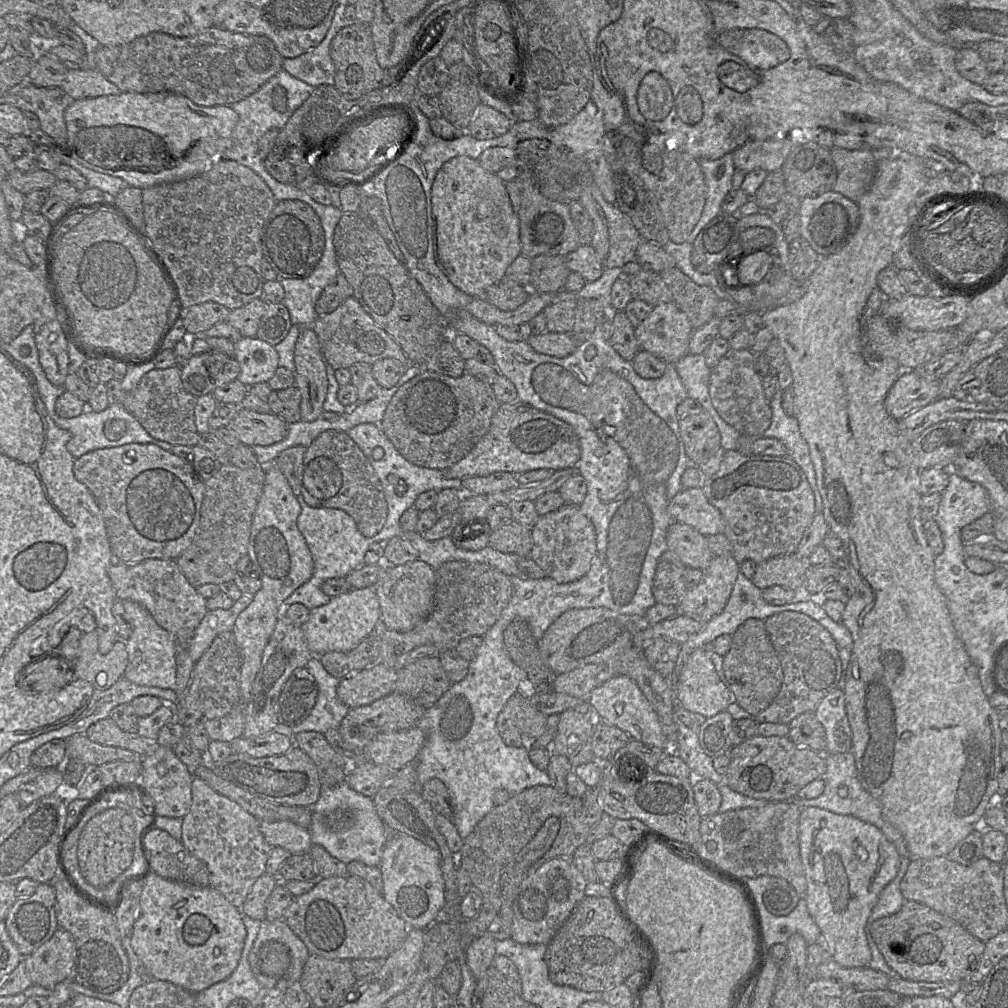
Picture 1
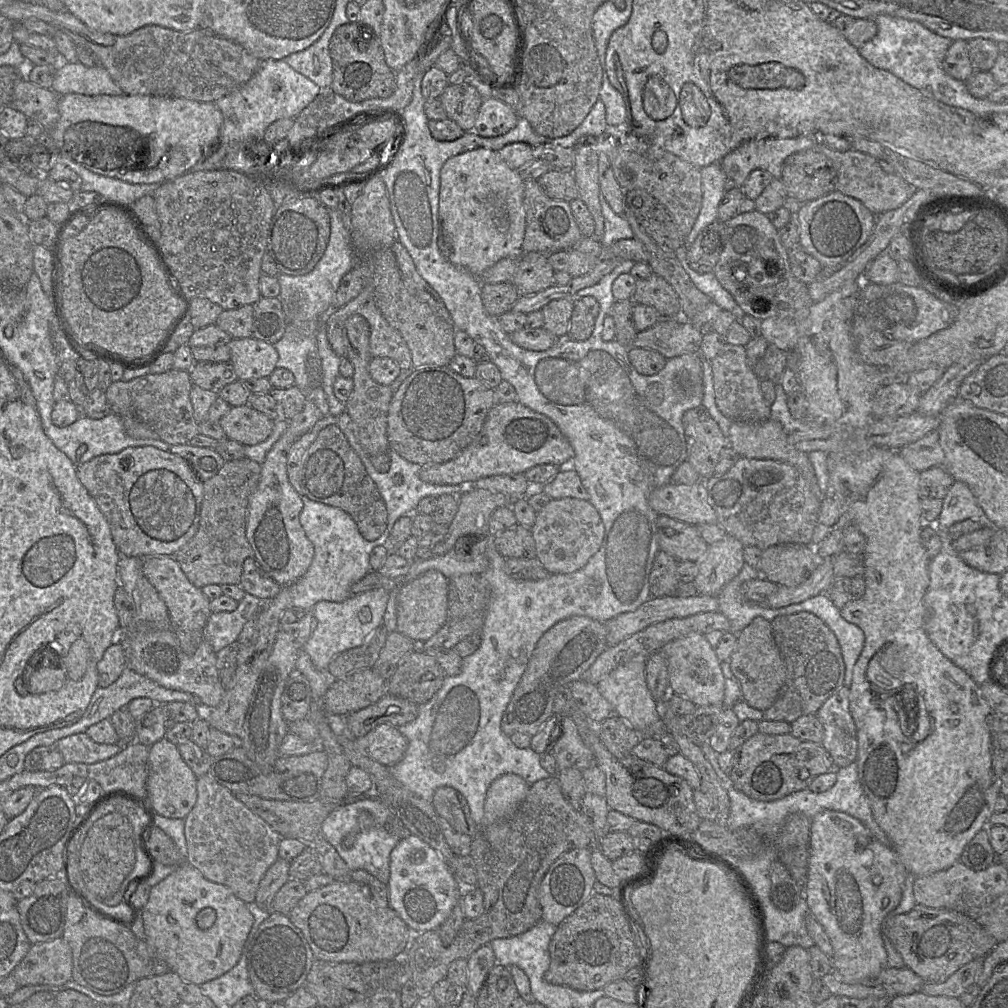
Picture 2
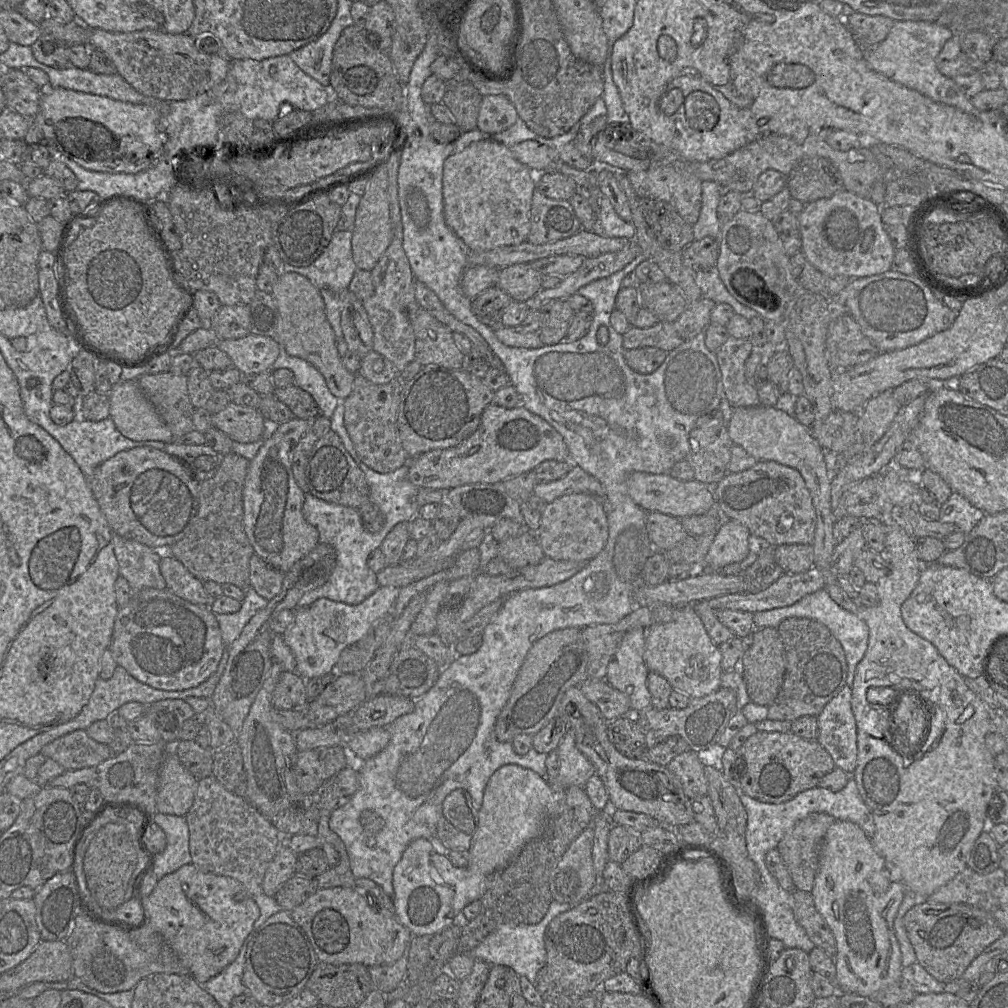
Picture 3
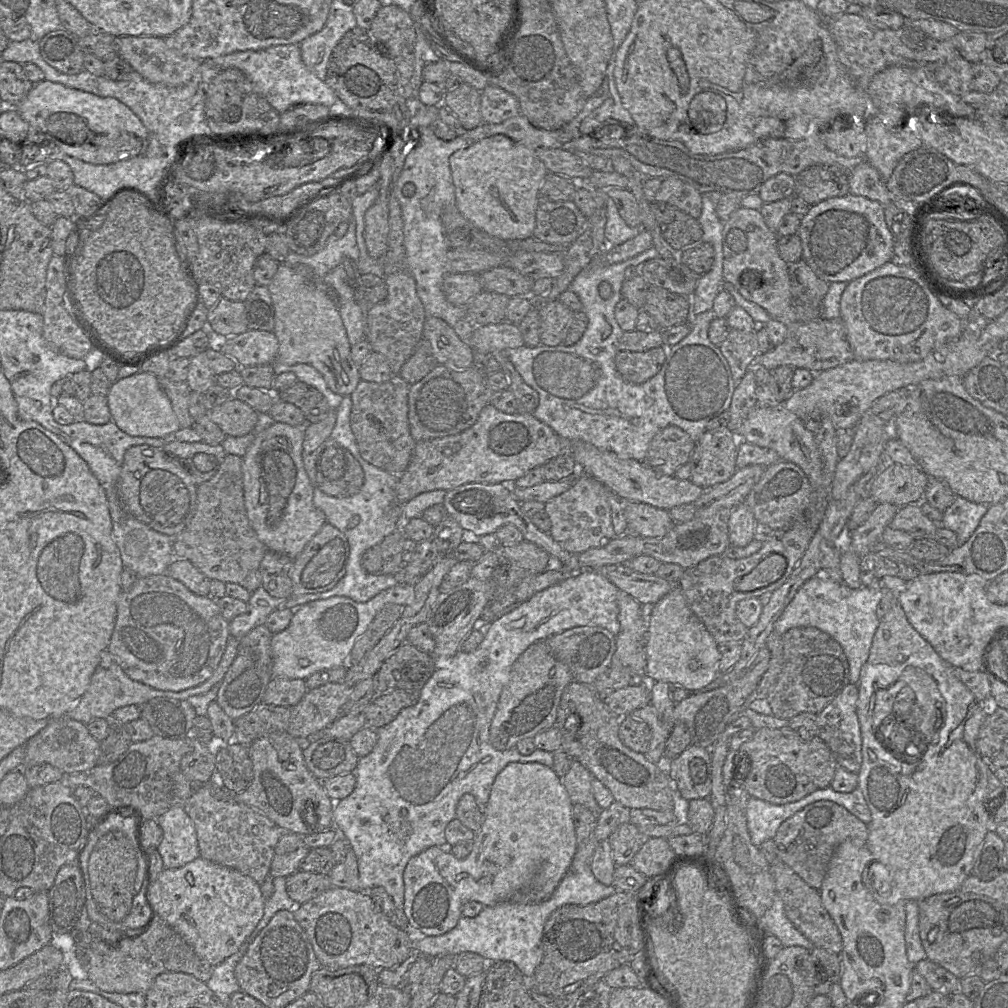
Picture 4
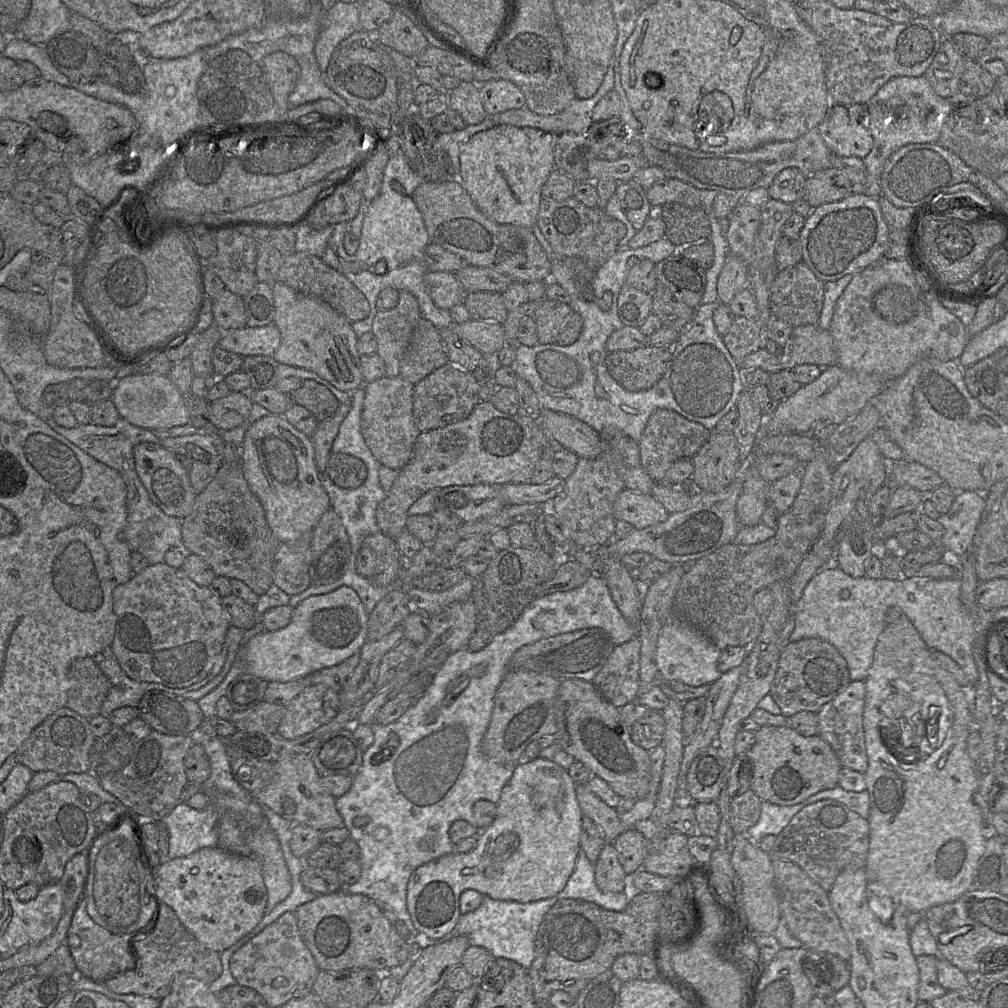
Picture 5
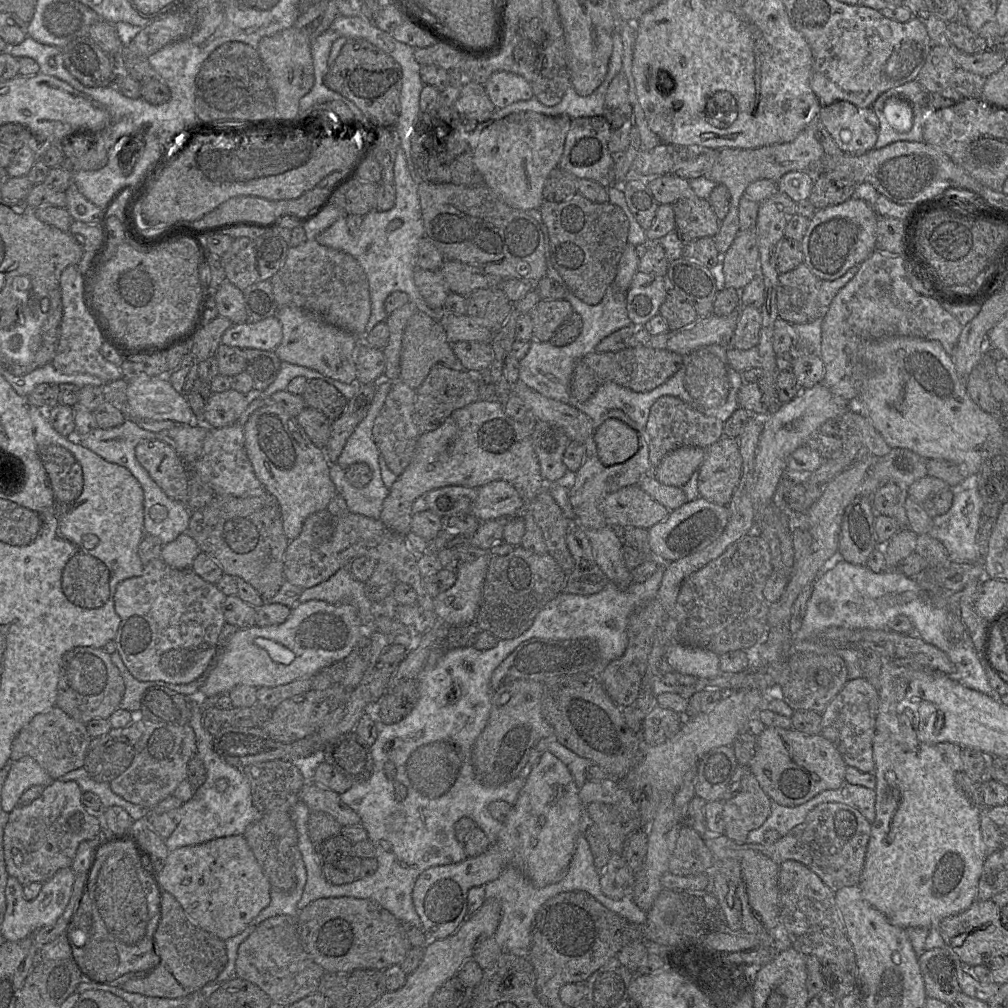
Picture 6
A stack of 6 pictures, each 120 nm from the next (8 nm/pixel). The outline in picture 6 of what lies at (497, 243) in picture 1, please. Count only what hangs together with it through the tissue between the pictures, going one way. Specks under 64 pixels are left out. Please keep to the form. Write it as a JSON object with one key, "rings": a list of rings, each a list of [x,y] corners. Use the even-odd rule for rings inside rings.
{"rings":[[[532,111],[512,113],[486,127],[474,149],[473,162],[484,178],[484,185],[495,191],[503,201],[523,211],[540,208],[543,188],[550,172],[558,167],[566,135],[572,119],[568,116],[547,116]]]}

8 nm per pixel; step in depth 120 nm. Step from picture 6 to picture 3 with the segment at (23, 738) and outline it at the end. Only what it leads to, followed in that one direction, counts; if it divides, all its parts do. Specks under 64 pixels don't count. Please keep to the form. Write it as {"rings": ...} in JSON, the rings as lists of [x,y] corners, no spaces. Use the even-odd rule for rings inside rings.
{"rings":[[[75,730],[59,737],[39,753],[56,761],[65,770],[93,767],[113,756],[109,745],[96,742],[85,730]]]}

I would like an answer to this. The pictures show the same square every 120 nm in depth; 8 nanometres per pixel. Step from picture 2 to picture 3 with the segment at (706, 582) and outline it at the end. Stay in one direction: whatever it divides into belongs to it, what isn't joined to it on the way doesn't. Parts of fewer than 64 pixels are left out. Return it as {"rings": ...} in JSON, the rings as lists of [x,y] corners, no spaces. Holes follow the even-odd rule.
{"rings":[[[724,519],[704,559],[703,566],[720,571],[724,566],[744,560],[749,550],[749,529],[736,520]]]}

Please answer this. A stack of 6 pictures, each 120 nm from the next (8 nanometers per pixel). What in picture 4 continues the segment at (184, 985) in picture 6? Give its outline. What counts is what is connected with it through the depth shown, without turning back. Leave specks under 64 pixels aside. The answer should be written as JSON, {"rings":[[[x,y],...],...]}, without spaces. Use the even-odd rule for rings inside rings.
{"rings":[[[153,916],[148,930],[121,944],[109,944],[89,931],[74,931],[77,962],[85,971],[87,978],[99,989],[110,993],[146,993],[158,975],[181,972],[208,982],[214,967],[200,958],[182,936],[162,918]]]}

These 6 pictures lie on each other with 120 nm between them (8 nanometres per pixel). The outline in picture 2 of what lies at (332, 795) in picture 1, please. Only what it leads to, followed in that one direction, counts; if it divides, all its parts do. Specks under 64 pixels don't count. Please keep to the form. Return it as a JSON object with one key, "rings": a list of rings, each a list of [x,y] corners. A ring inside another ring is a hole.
{"rings":[[[365,796],[354,803],[338,804],[323,821],[321,833],[346,862],[350,871],[365,870],[387,885],[390,877],[390,854],[396,844],[402,840],[387,829],[387,823],[393,815],[381,800]],[[346,834],[354,837],[354,844],[348,850],[342,848],[342,838]]]}

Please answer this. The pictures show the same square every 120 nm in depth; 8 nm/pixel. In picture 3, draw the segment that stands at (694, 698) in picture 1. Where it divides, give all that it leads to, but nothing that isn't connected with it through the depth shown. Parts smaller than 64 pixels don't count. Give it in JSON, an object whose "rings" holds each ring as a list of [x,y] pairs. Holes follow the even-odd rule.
{"rings":[[[692,605],[674,607],[671,621],[655,624],[647,630],[644,662],[649,671],[667,679],[673,689],[690,698],[701,698],[721,687],[722,654]]]}

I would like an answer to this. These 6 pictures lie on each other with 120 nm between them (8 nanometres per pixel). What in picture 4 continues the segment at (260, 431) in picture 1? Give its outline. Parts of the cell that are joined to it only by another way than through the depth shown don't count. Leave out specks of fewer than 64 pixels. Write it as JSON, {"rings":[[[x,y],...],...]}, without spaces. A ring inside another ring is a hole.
{"rings":[[[231,397],[209,411],[209,418],[225,436],[241,437],[250,433],[258,422],[258,413],[248,404]]]}

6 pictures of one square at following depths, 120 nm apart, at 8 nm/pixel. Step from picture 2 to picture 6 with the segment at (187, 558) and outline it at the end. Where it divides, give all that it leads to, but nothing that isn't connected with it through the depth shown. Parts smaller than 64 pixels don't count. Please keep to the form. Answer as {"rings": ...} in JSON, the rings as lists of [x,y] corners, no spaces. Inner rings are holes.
{"rings":[[[266,491],[247,497],[214,495],[207,505],[191,511],[187,533],[196,541],[203,553],[219,564],[225,574],[245,580],[260,594],[264,602],[274,597],[285,581],[284,554],[290,540],[283,530],[280,504],[274,495]]]}

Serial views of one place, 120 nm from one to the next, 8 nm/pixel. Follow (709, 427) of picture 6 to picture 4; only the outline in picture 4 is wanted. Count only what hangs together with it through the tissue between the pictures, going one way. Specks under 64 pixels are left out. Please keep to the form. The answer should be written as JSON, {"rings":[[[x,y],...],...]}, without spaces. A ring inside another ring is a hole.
{"rings":[[[670,425],[653,437],[642,462],[656,473],[672,476],[680,466],[688,463],[695,445],[688,433]]]}

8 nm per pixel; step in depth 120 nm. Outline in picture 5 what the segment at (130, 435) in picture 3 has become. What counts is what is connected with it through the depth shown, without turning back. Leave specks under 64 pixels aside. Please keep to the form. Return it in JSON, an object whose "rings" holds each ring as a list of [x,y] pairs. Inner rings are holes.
{"rings":[[[132,374],[124,377],[114,383],[110,399],[121,418],[146,430],[163,430],[189,424],[186,397],[165,375]]]}

